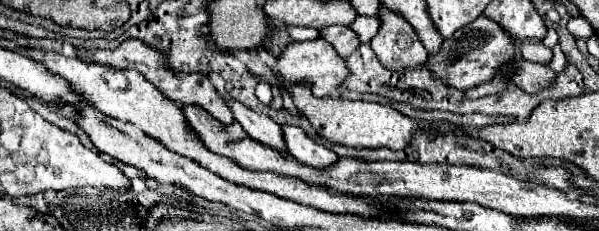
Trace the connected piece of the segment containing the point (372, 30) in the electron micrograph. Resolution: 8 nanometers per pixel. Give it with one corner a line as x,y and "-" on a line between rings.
356,16
356,20
350,24
350,30
358,36
360,42
370,42
372,36
378,32
378,18
372,16

